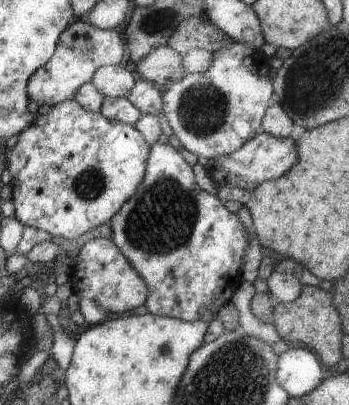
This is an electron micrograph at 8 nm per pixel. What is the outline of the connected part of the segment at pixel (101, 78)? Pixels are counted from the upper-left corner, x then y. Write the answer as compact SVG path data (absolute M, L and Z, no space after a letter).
M120 65L101 66L93 74L92 84L103 97L123 98L133 89L135 78Z

